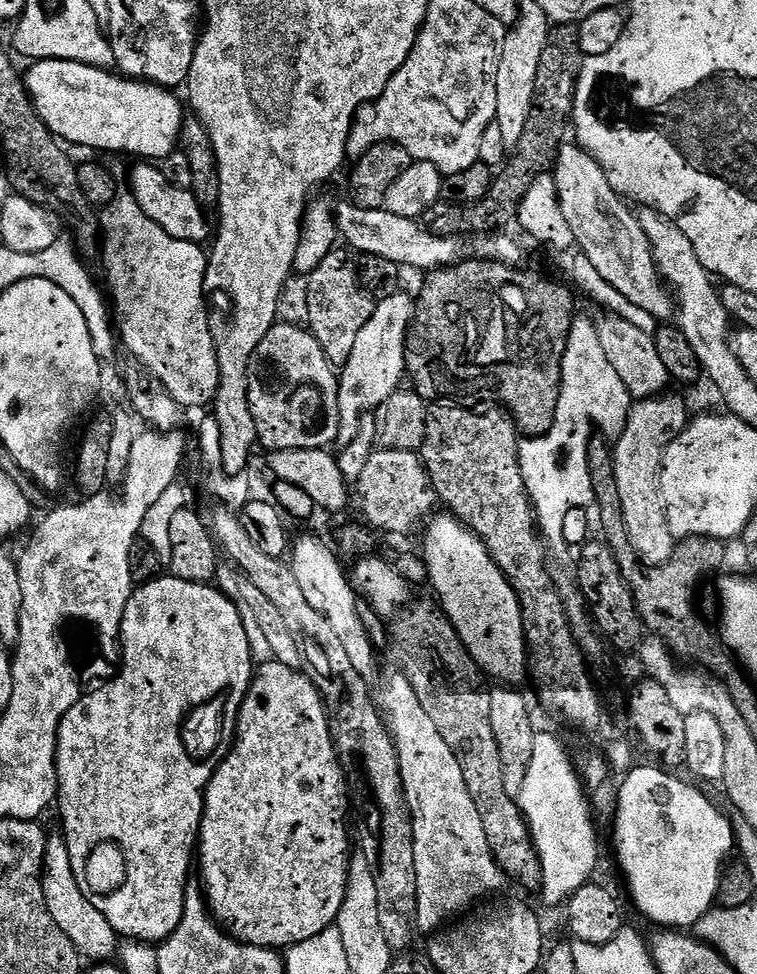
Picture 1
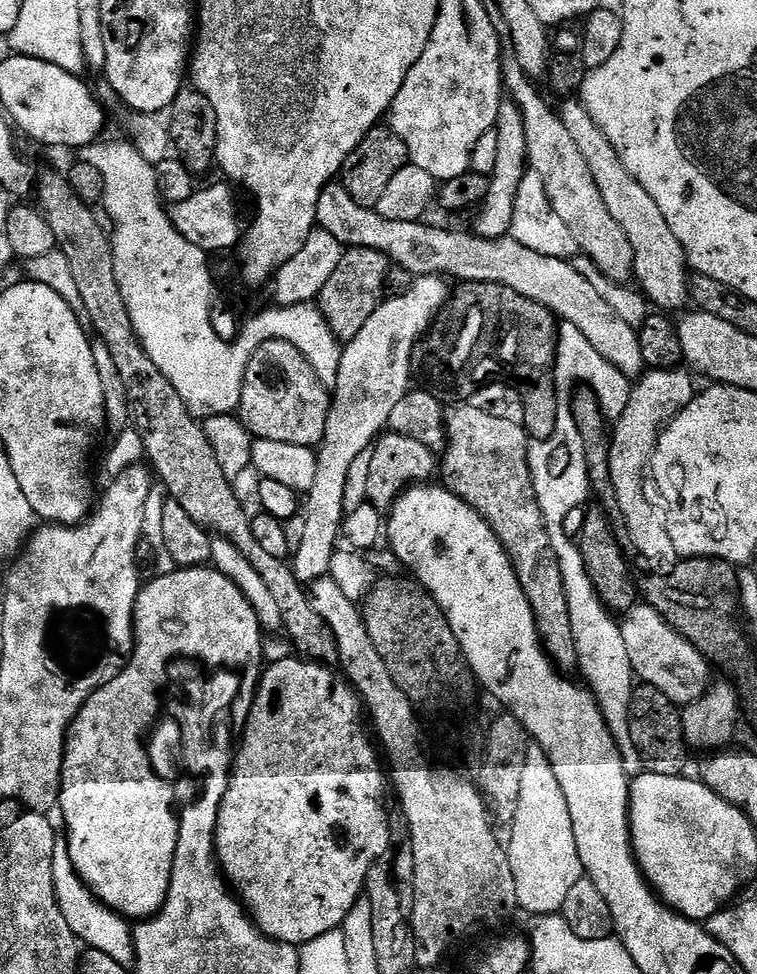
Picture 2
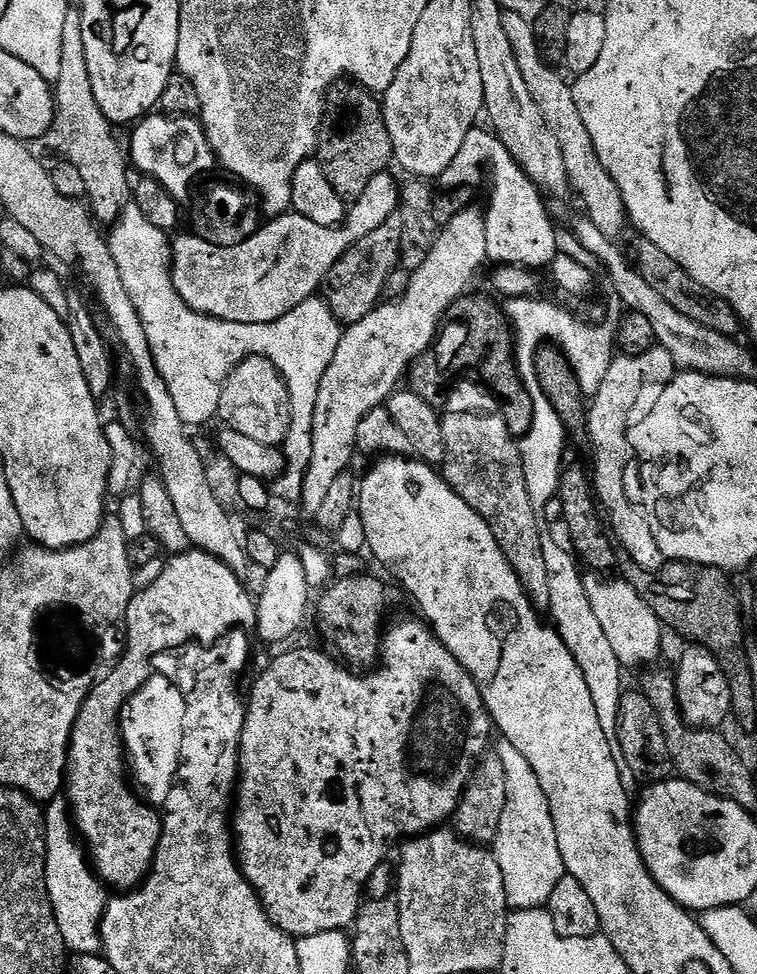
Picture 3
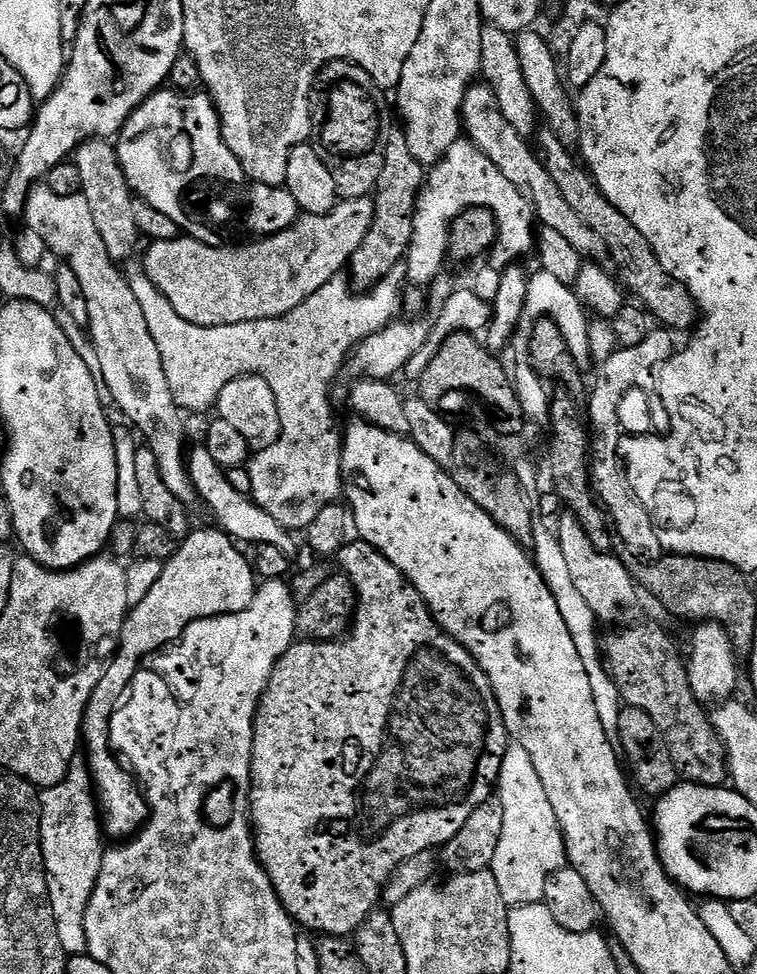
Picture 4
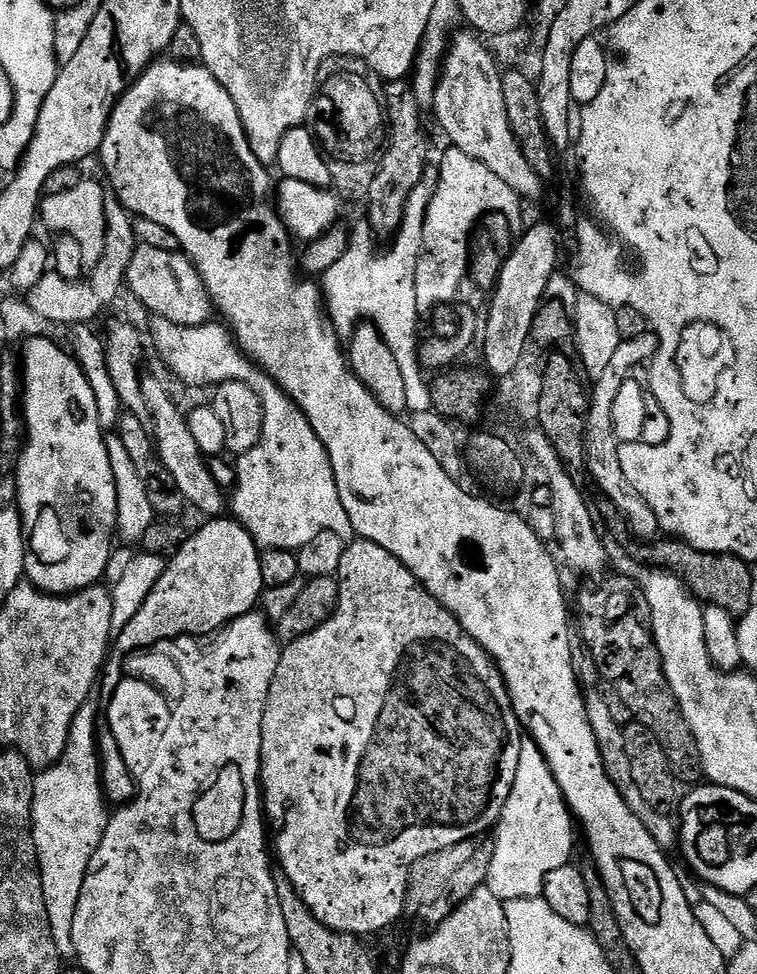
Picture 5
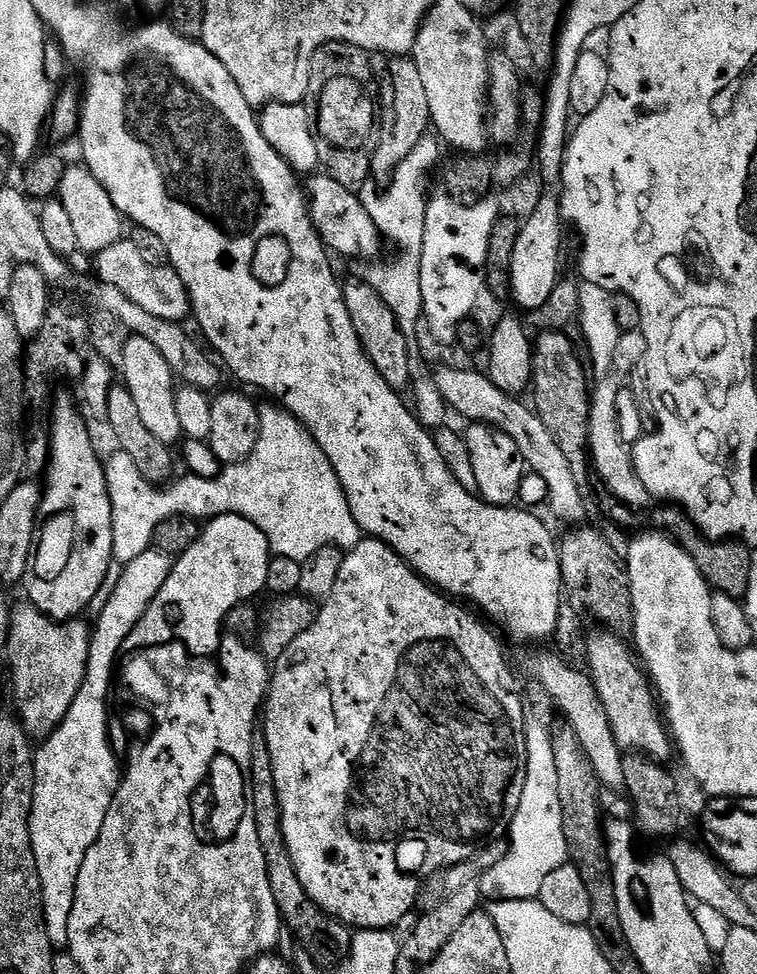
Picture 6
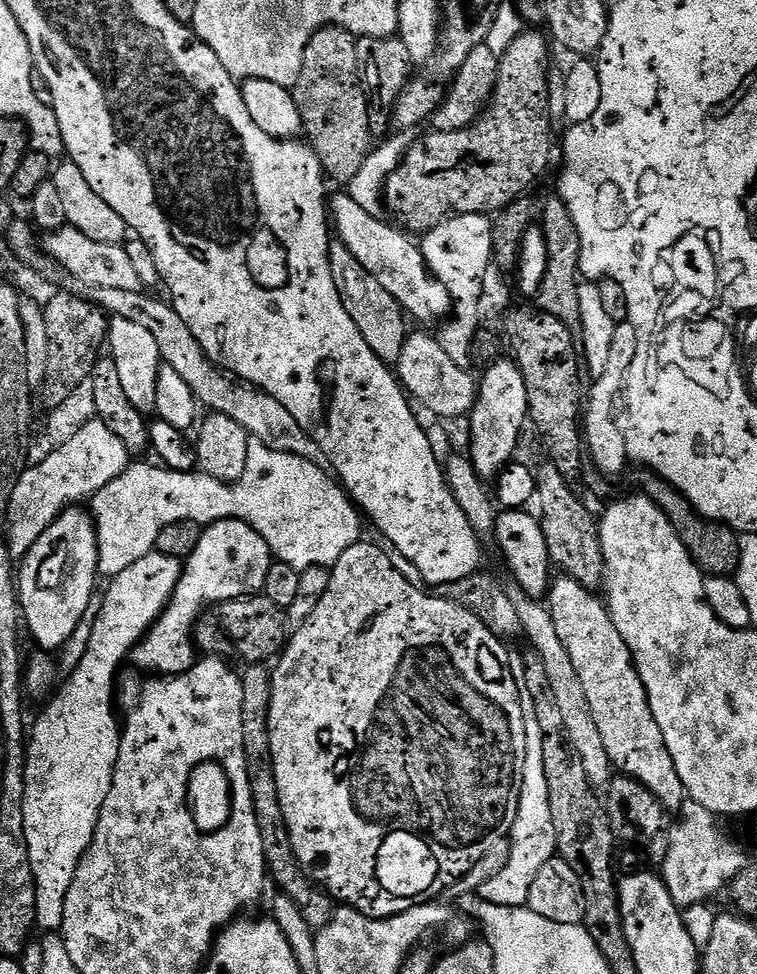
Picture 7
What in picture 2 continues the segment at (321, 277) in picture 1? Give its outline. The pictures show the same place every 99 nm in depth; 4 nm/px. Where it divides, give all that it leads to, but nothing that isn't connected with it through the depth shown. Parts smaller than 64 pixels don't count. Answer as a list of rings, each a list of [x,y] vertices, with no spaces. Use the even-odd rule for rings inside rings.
[[[348,248],[338,262],[338,270],[330,274],[326,286],[322,286],[318,307],[326,318],[330,330],[340,342],[347,342],[361,333],[370,316],[378,310],[386,296],[390,261],[386,254],[369,248]]]

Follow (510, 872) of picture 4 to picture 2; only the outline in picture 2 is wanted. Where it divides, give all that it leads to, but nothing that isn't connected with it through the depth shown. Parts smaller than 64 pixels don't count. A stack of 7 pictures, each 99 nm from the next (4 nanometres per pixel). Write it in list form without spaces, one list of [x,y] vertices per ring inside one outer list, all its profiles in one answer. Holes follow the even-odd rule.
[[[534,742],[526,748],[518,808],[510,827],[512,837],[506,840],[506,847],[510,870],[514,870],[519,907],[532,912],[533,917],[559,913],[566,902],[566,894],[570,894],[570,886],[584,876],[584,867],[574,842],[566,794],[562,794],[562,786],[558,786],[558,778],[554,778],[554,770],[544,751]]]

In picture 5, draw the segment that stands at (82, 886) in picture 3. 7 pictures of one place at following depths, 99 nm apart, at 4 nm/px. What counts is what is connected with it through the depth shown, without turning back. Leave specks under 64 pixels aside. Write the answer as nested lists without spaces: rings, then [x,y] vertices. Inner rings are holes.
[[[90,698],[82,705],[70,726],[70,738],[62,758],[43,769],[32,781],[34,846],[40,863],[46,914],[50,914],[54,946],[58,946],[62,958],[75,957],[74,914],[78,910],[78,898],[82,894],[82,882],[86,882],[90,858],[94,858],[94,850],[98,850],[102,842],[110,815],[104,783],[100,780],[100,752],[96,749],[96,715],[99,712],[101,715],[102,708],[95,704],[95,699]]]

